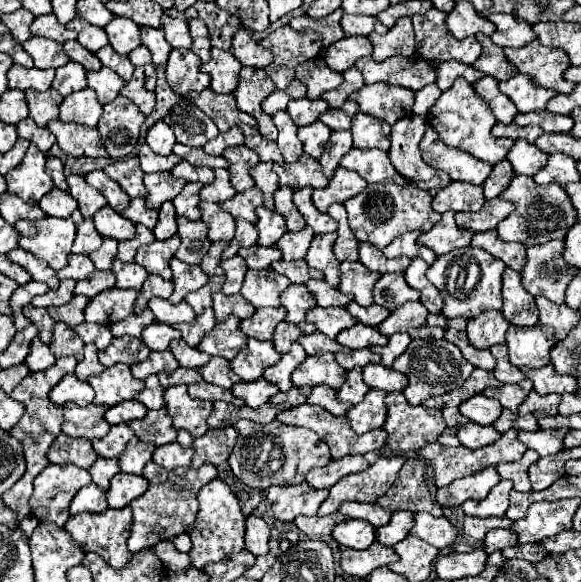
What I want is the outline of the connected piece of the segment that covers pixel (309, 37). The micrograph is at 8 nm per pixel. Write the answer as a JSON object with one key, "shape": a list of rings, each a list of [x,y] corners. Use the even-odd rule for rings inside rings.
{"shape":[[[283,25],[259,41],[261,47],[269,49],[275,57],[273,63],[265,67],[267,75],[273,79],[277,89],[285,89],[295,77],[295,65],[319,55],[323,49],[315,31],[293,31]]]}

